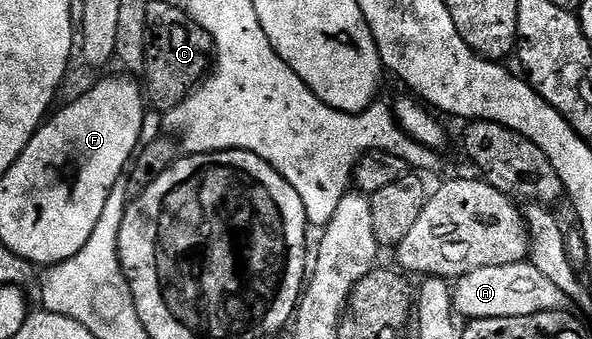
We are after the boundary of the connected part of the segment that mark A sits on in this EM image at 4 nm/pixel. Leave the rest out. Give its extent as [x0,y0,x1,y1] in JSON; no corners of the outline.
[453,263,568,320]

